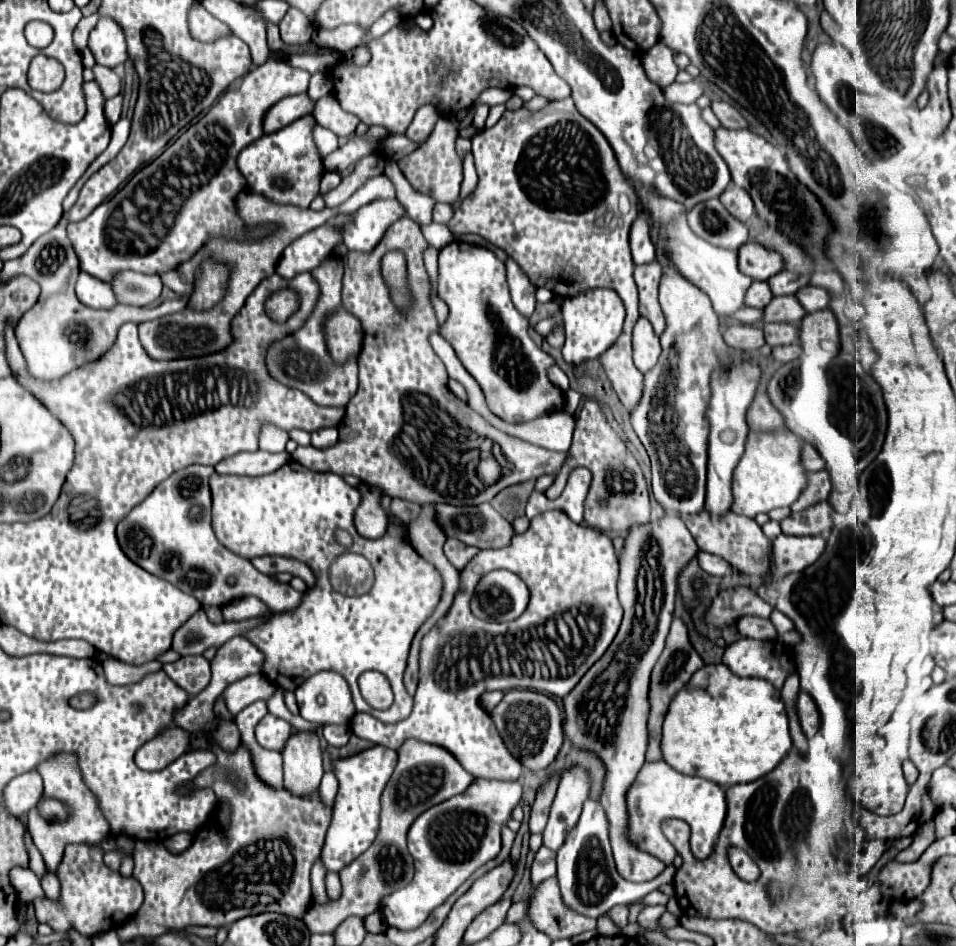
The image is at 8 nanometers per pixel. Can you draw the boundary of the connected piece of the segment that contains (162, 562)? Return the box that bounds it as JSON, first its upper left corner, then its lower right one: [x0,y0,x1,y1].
[116,466,302,612]

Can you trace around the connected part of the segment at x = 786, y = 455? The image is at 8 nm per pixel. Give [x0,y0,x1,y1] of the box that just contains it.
[732,432,806,518]

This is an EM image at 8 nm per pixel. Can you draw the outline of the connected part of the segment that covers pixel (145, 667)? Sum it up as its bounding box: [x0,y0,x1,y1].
[102,658,162,686]

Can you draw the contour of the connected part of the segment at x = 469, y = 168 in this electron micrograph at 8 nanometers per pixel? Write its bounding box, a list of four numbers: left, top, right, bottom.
[452,152,478,210]

